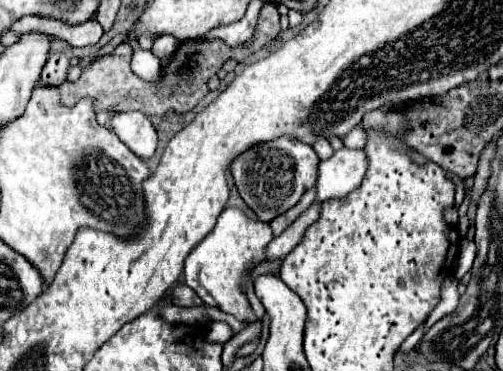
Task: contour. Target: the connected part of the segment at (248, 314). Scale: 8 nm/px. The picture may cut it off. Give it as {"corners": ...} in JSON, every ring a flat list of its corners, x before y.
{"corners":[[225,208,213,228,211,234,203,242,199,242,185,260,185,284,197,292,197,296,207,306,217,306,223,312,233,314,239,320,255,322,255,314,249,306,249,300,239,290,239,278,245,268,253,262,263,260,263,246,271,242,271,226,249,218,239,208]]}

